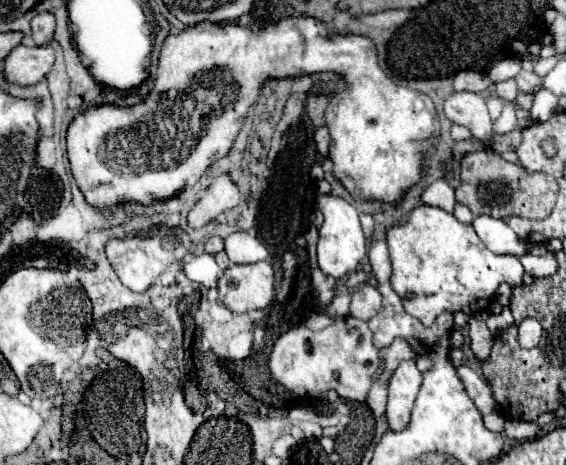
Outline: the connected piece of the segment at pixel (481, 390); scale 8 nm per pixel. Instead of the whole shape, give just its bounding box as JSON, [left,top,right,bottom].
[458,366,498,414]

